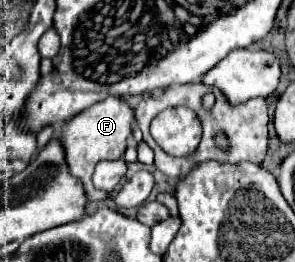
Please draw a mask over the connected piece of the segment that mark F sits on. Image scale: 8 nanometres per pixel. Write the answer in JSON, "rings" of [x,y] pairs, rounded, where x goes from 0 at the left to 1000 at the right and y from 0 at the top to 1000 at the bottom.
{"rings":[[[366,370],[339,393],[285,416],[258,447],[244,447],[244,462],[210,477],[203,531],[210,531],[217,569],[224,569],[231,637],[237,637],[244,668],[264,676],[285,698],[285,714],[298,729],[298,752],[312,767],[346,767],[346,760],[373,752],[353,729],[325,729],[319,706],[312,706],[312,660],[319,660],[325,622],[346,615],[346,607],[407,607],[420,592],[420,576],[434,561],[434,531],[447,523],[454,462],[461,462],[454,416],[420,378]]]}

